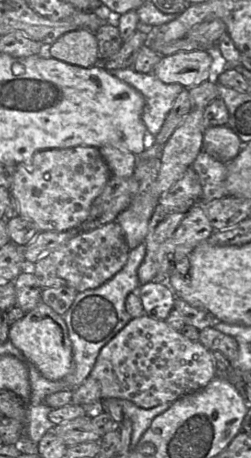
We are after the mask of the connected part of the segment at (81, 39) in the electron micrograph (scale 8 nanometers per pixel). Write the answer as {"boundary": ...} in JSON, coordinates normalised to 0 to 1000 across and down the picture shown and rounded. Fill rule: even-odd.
{"boundary":[[[347,66],[263,72],[199,100],[195,118],[207,127],[331,148],[363,148],[394,138],[378,72]]]}

